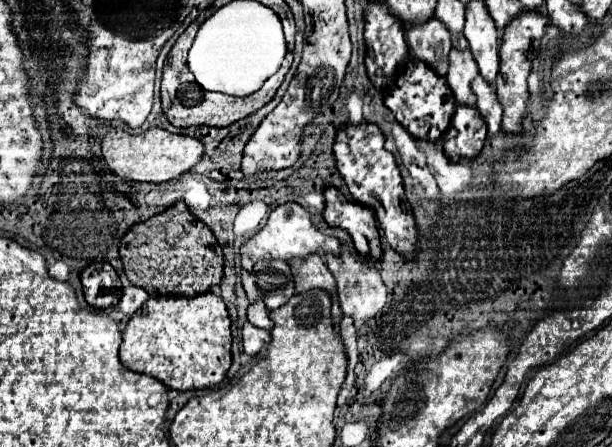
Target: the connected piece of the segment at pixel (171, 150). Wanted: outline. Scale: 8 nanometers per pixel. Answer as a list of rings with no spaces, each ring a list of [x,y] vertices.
[[[151,127],[139,135],[131,135],[123,129],[109,129],[101,141],[101,155],[111,173],[119,175],[125,181],[165,183],[187,173],[203,157],[203,143],[195,137],[173,135],[159,127]]]

